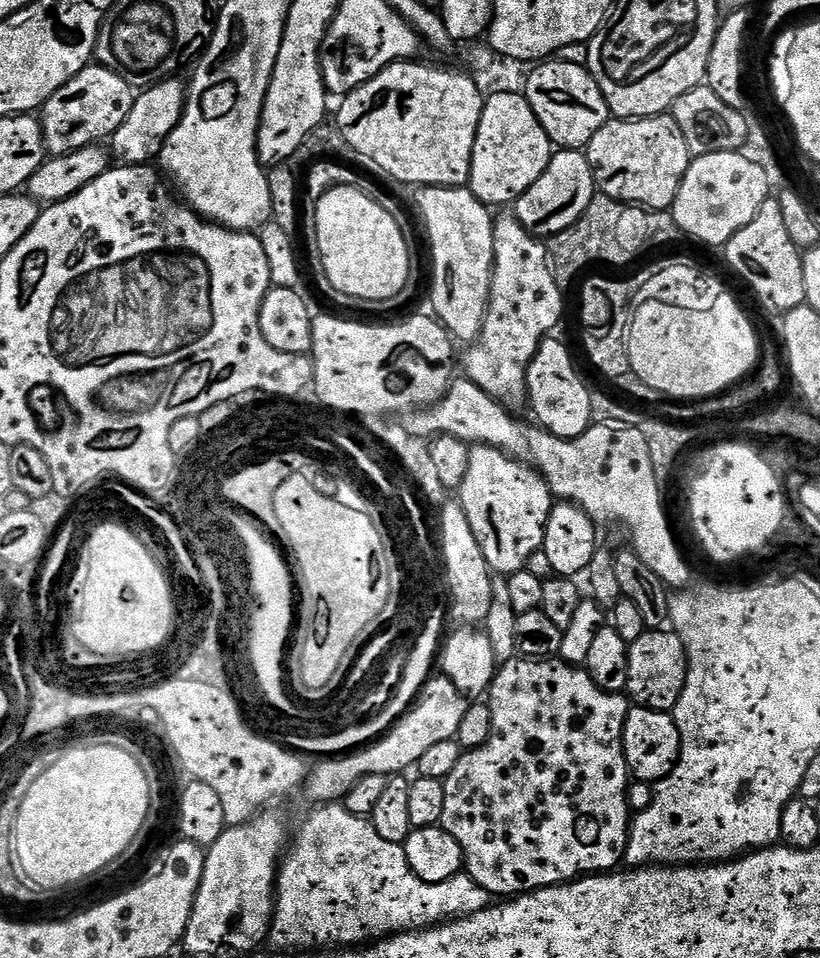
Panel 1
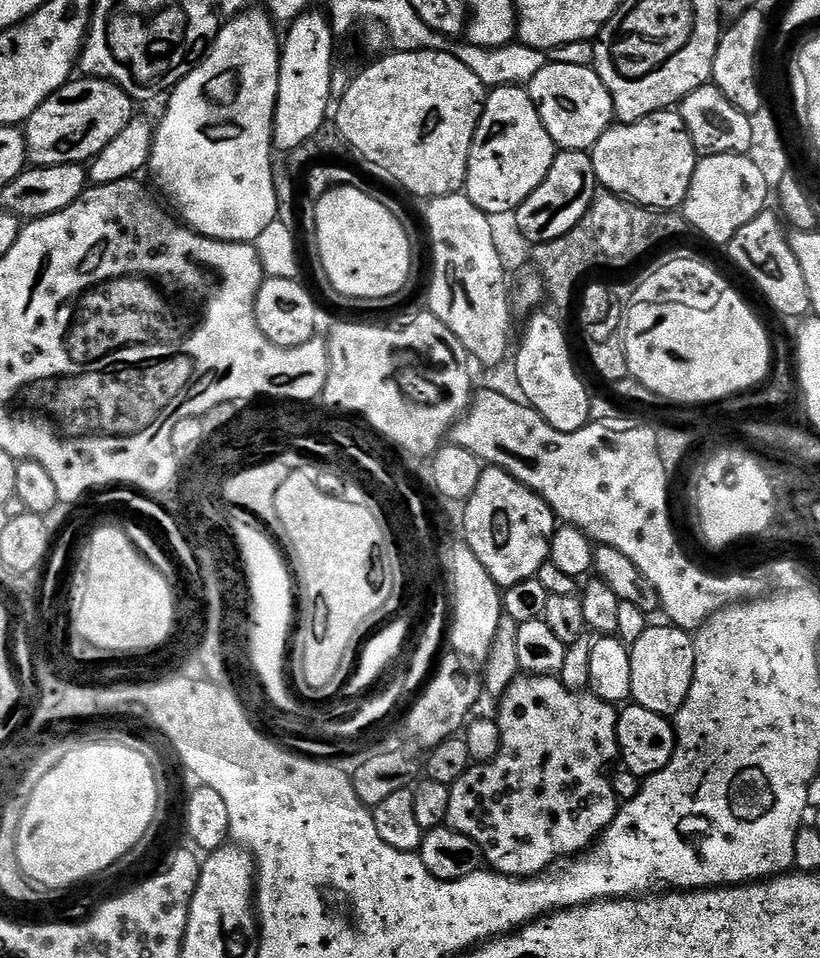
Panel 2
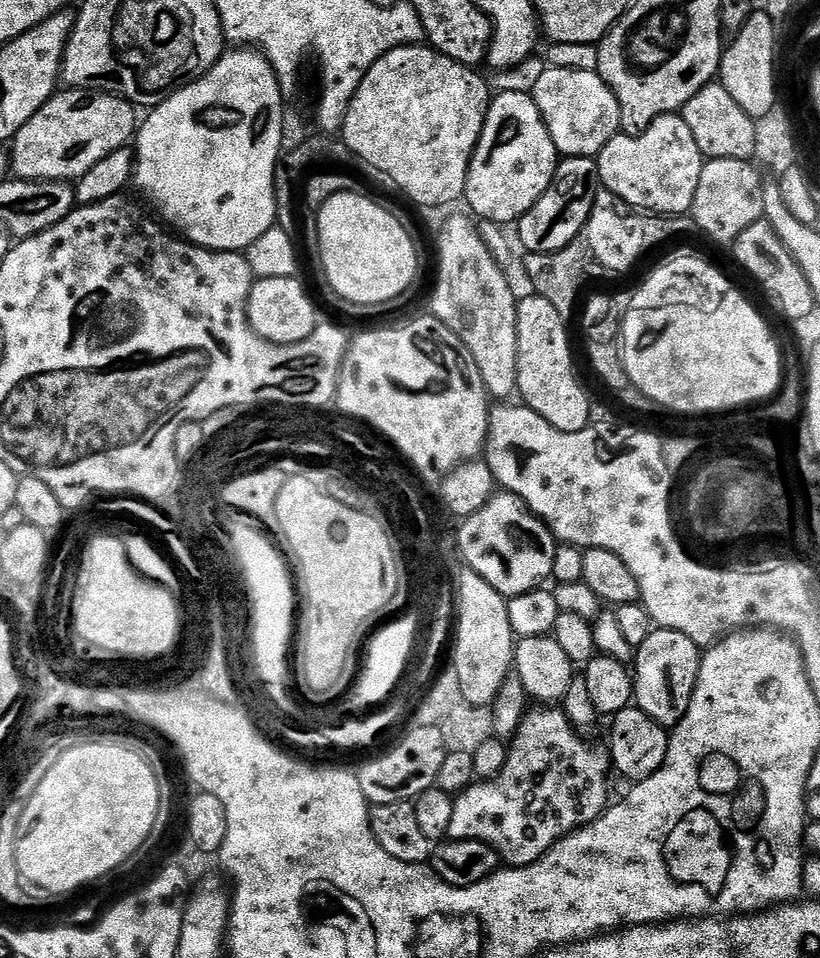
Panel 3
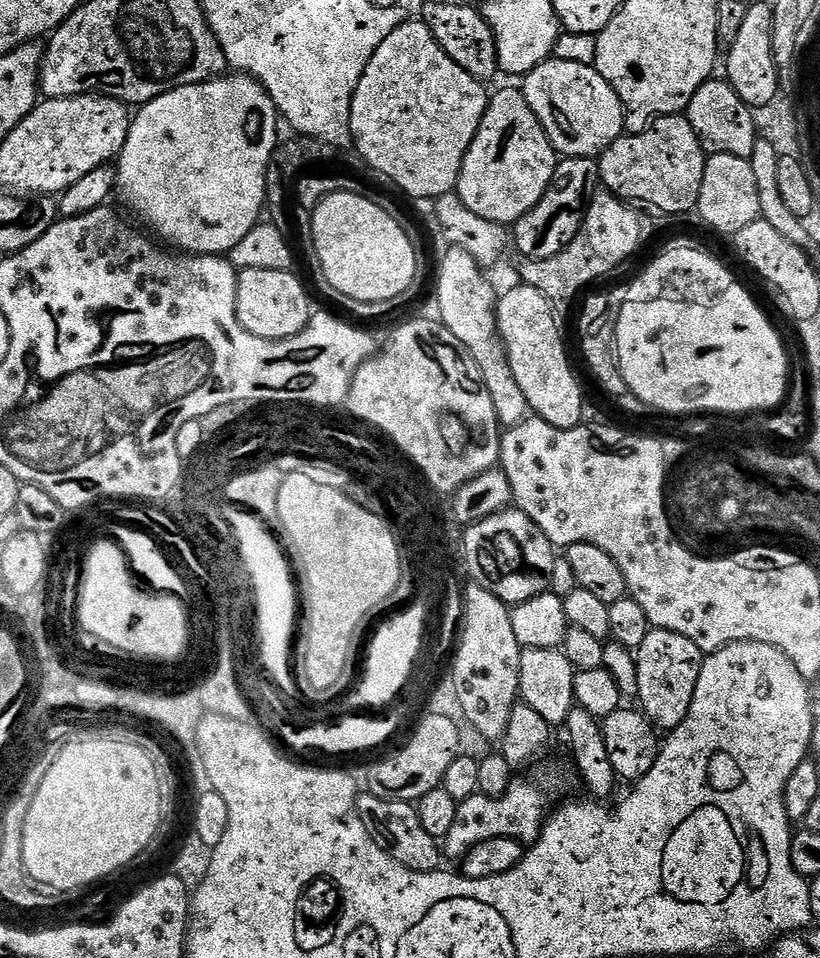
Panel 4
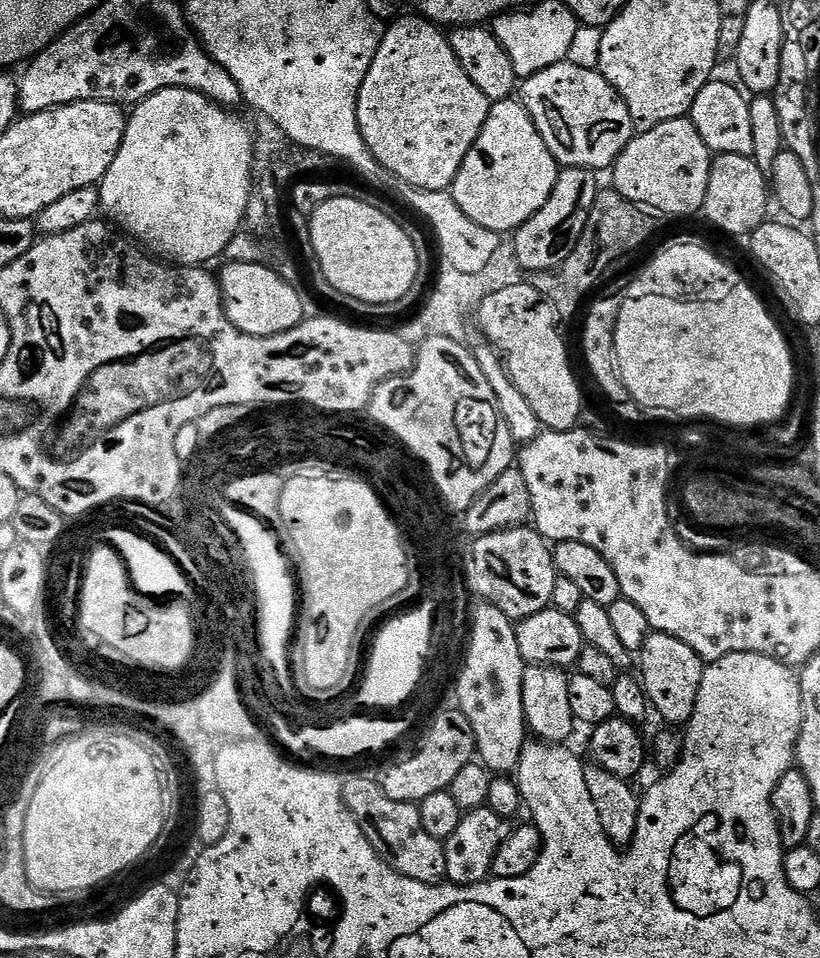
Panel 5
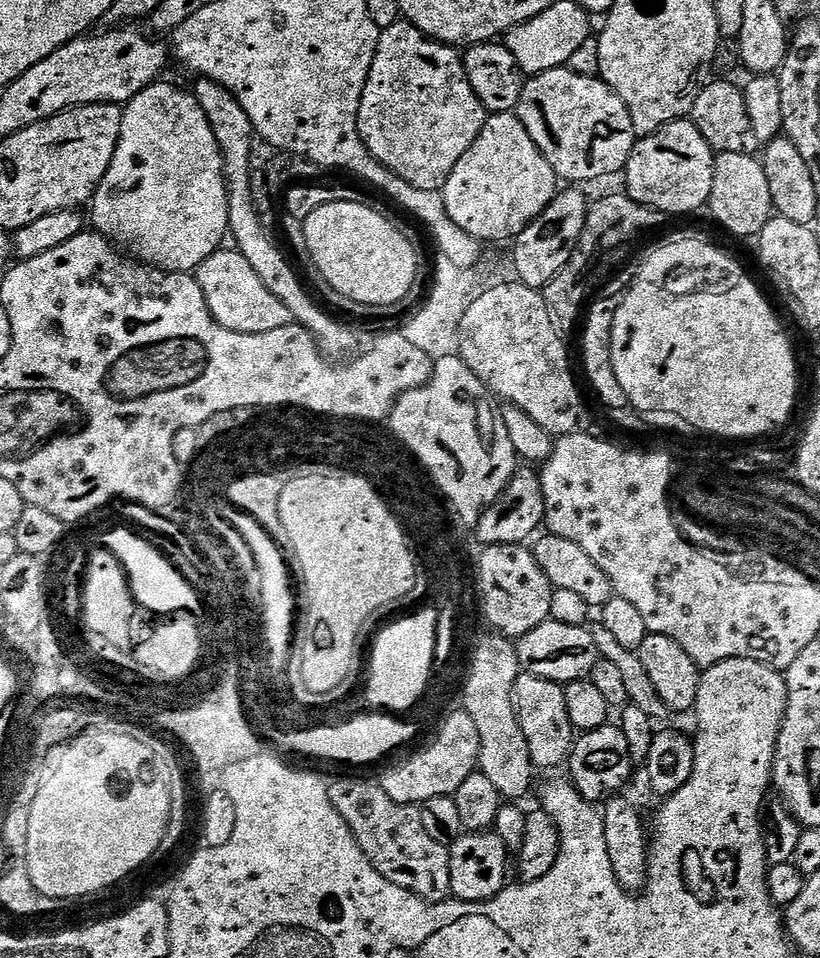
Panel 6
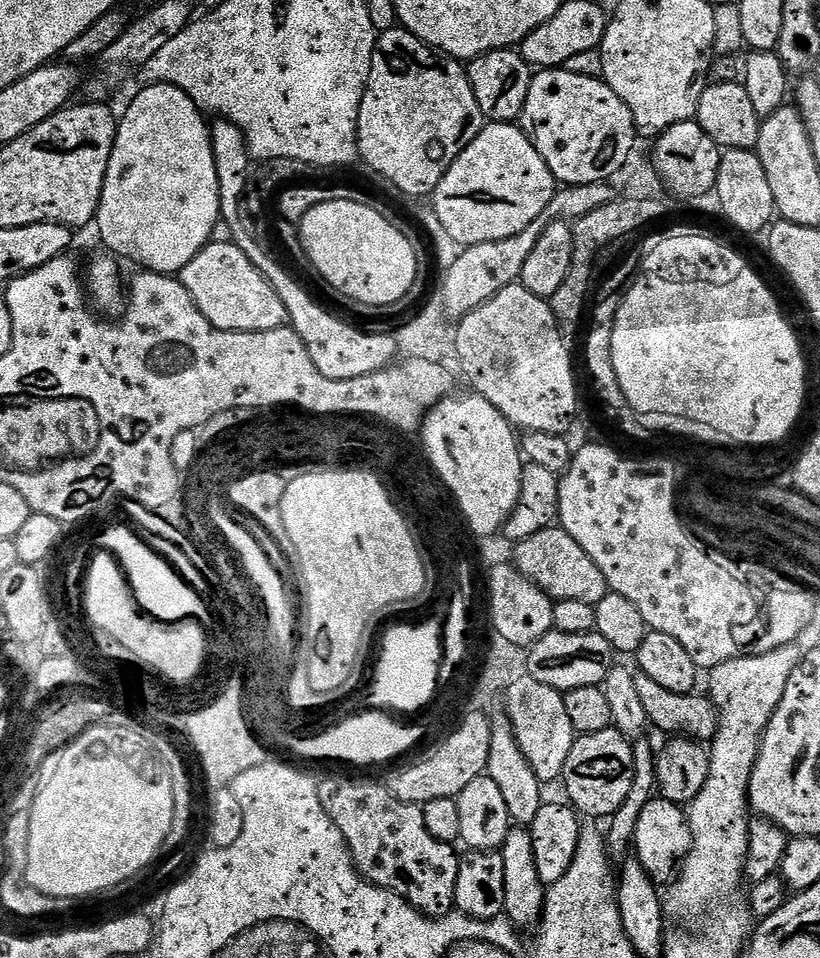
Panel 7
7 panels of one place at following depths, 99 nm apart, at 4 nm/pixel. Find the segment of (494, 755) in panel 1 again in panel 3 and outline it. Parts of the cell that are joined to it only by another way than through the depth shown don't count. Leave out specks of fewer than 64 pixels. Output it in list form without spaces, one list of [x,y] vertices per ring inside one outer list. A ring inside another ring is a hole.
[[[536,706],[525,712],[523,722],[508,744],[506,766],[502,766],[497,776],[477,779],[455,797],[448,836],[454,840],[486,842],[505,865],[524,868],[540,860],[561,837],[597,820],[609,807],[608,780],[604,777],[606,756],[584,740],[587,739],[566,718],[563,707]]]

